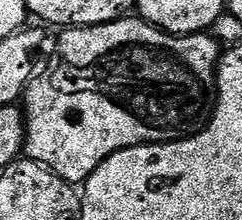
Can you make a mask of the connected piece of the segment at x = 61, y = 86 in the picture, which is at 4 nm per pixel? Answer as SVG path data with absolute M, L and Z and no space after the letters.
M127 16L117 18L115 22L105 22L99 26L75 26L61 31L58 38L58 55L50 62L46 71L35 73L26 87L24 95L24 113L26 116L26 144L24 147L25 157L41 166L49 166L50 171L60 176L71 184L85 183L92 172L108 156L112 156L121 150L127 150L133 146L147 146L150 142L177 142L179 138L189 138L206 127L211 117L216 101L216 75L220 61L220 43L217 38L209 33L201 34L167 34L165 30L159 30L151 22L143 22L141 17Z

